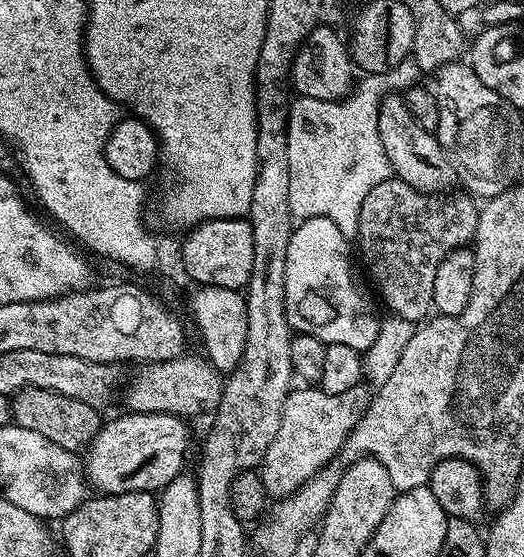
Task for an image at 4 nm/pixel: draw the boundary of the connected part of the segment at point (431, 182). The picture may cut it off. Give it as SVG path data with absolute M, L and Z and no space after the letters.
M402 95L384 96L379 107L379 133L381 146L385 146L385 158L389 158L392 173L398 179L413 186L418 192L446 193L457 184L457 168L447 151L439 145L439 137L427 132L409 114L409 106Z

